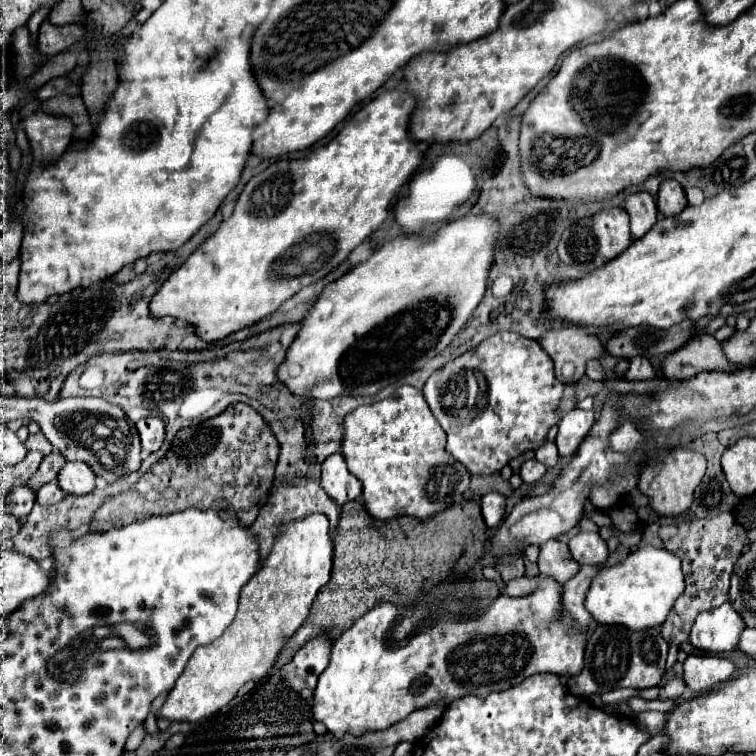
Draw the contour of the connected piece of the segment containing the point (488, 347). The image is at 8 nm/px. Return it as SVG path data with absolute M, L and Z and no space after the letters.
M498 331L472 351L434 371L422 391L430 411L448 435L448 453L472 475L490 475L500 471L516 455L538 449L546 441L548 429L558 423L556 405L562 397L562 389L564 385L554 377L552 359L536 341L514 331Z

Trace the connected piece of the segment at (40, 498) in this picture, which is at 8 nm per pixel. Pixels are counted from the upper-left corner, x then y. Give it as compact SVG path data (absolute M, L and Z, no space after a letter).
M52 481L52 483L44 485L44 487L40 487L40 489L38 489L38 493L36 493L36 501L38 501L40 505L56 503L56 501L60 501L62 497L64 497L64 491L58 487L58 483L56 483L56 481Z

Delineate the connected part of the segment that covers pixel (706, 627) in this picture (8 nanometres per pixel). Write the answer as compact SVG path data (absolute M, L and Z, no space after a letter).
M724 603L696 617L690 633L690 643L704 653L732 651L738 643L742 629L742 617L730 607L730 603Z

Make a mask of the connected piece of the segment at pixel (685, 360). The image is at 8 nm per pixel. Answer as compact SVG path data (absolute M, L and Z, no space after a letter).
M696 335L690 343L680 347L678 351L666 355L662 361L664 375L668 379L686 381L696 377L702 371L736 371L736 365L728 361L722 351L722 343L712 335Z

